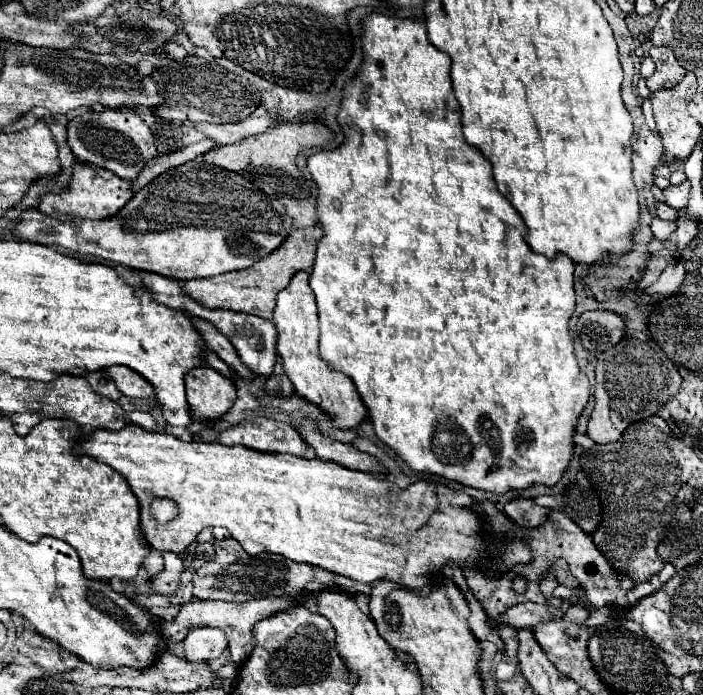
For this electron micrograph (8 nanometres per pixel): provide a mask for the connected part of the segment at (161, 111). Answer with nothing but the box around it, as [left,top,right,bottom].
[151,57,259,123]

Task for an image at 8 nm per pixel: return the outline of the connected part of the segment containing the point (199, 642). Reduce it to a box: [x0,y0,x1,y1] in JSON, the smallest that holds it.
[183,627,227,663]

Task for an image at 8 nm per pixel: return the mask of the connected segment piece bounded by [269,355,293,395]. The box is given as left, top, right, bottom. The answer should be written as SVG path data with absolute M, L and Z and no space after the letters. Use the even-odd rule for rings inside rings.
M277 355L277 361L275 361L275 369L273 369L273 375L269 377L269 389L273 389L273 393L293 393L293 383L289 381L283 365L281 365L281 357Z

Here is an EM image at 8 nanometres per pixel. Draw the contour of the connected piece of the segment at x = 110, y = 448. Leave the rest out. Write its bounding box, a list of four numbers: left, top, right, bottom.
[75,423,487,589]

